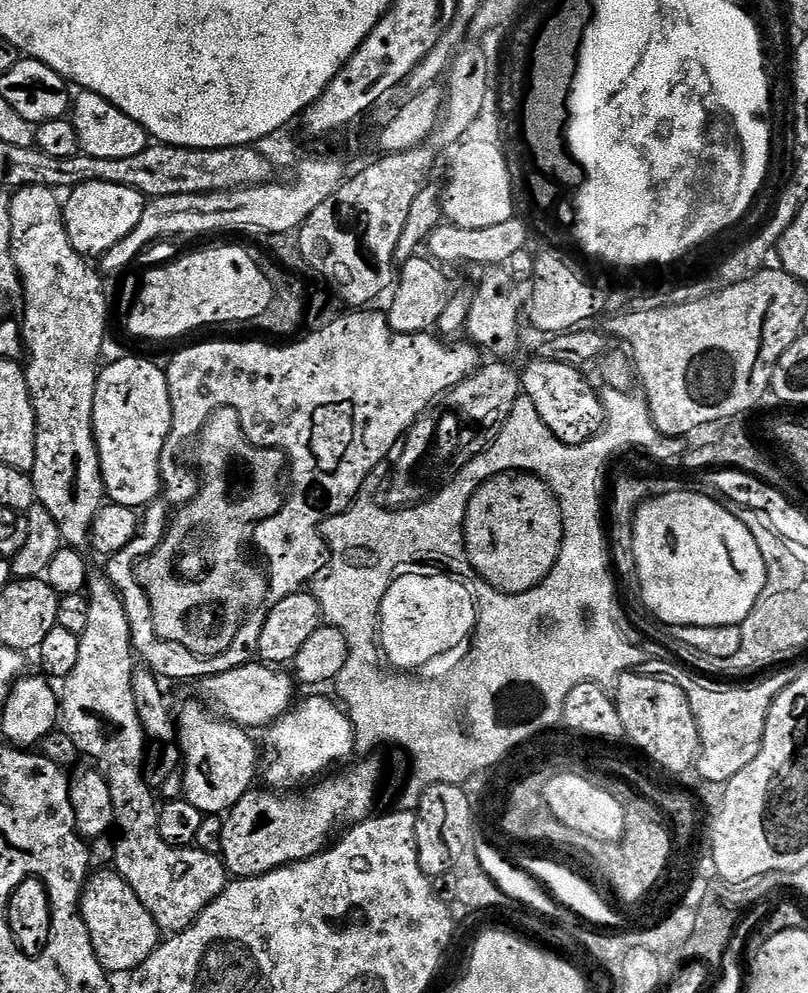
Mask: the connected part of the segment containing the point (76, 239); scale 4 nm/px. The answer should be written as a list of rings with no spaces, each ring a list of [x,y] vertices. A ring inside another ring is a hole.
[[[92,181],[78,185],[67,193],[68,201],[64,204],[64,232],[68,240],[70,249],[75,255],[81,258],[87,256],[103,257],[105,252],[109,252],[126,234],[130,234],[140,224],[140,219],[146,207],[145,197],[123,186],[114,186],[110,183]]]

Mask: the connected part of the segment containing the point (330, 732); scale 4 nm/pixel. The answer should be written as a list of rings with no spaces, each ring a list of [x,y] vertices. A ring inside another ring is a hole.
[[[304,700],[301,704],[299,701],[285,716],[279,716],[268,725],[264,748],[262,744],[262,778],[264,774],[269,789],[299,789],[323,777],[331,769],[328,768],[331,764],[353,755],[351,724],[345,713],[329,700]]]

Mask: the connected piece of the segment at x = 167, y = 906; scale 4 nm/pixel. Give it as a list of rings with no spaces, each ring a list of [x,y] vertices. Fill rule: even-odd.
[[[172,846],[168,854],[159,861],[124,859],[115,865],[136,903],[148,913],[157,929],[168,934],[187,928],[198,913],[226,886],[226,869],[223,863],[215,859],[212,861],[204,852],[191,852],[192,850],[188,846]]]

